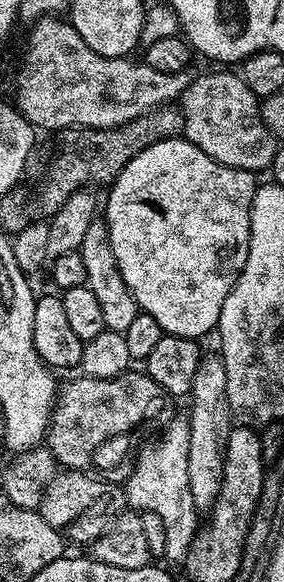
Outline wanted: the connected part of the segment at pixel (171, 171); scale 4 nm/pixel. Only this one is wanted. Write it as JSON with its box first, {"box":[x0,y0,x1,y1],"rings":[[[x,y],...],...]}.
{"box":[102,137,258,341],"rings":[[[177,137],[158,141],[154,145],[142,149],[142,153],[138,153],[138,157],[130,160],[126,169],[122,169],[122,173],[118,173],[118,177],[107,188],[108,200],[105,203],[103,200],[102,203],[102,222],[108,227],[110,249],[114,249],[114,261],[118,261],[122,281],[126,281],[141,312],[154,317],[154,321],[158,321],[158,325],[164,330],[165,335],[177,335],[200,341],[203,340],[202,337],[207,331],[215,332],[217,330],[222,305],[226,305],[226,297],[230,297],[230,289],[234,289],[234,285],[246,265],[248,246],[250,245],[250,215],[257,186],[258,179],[253,172],[220,164],[213,157],[202,153],[198,146],[192,144],[188,139]]]}

